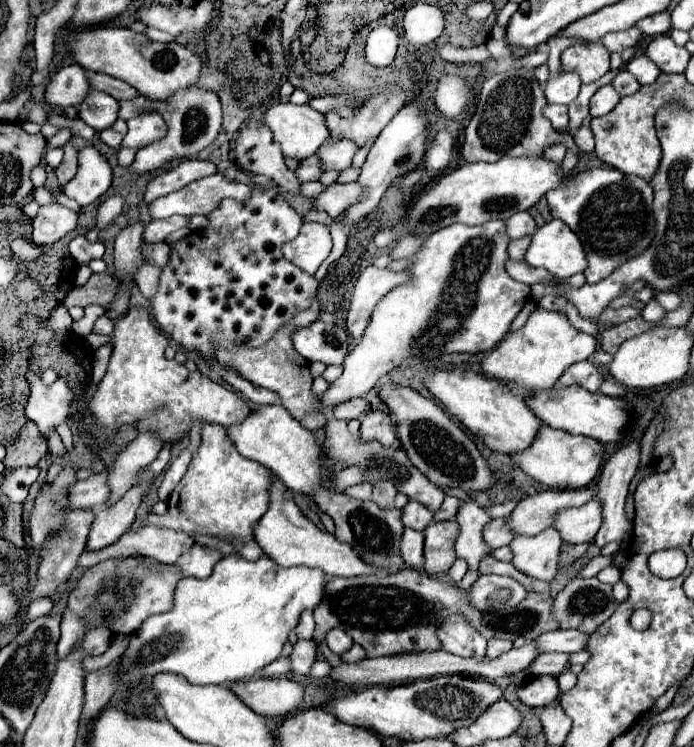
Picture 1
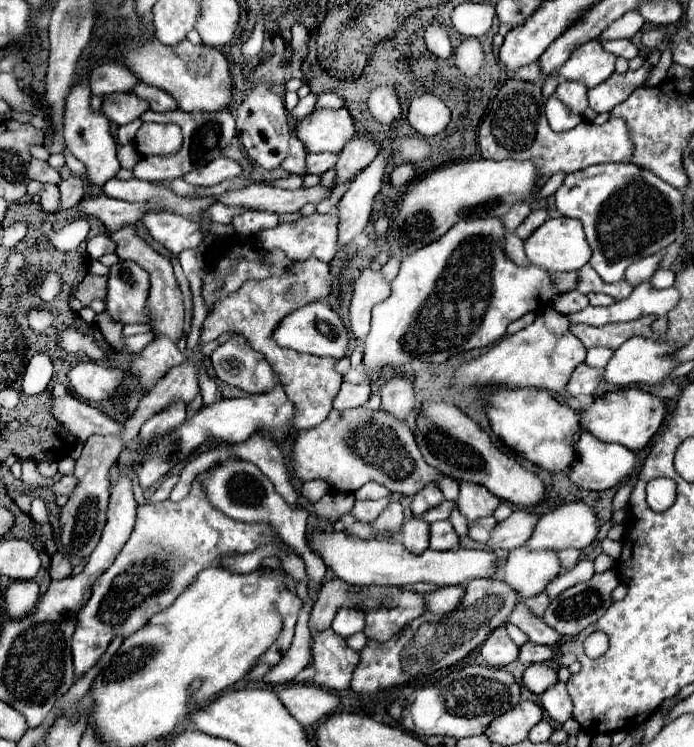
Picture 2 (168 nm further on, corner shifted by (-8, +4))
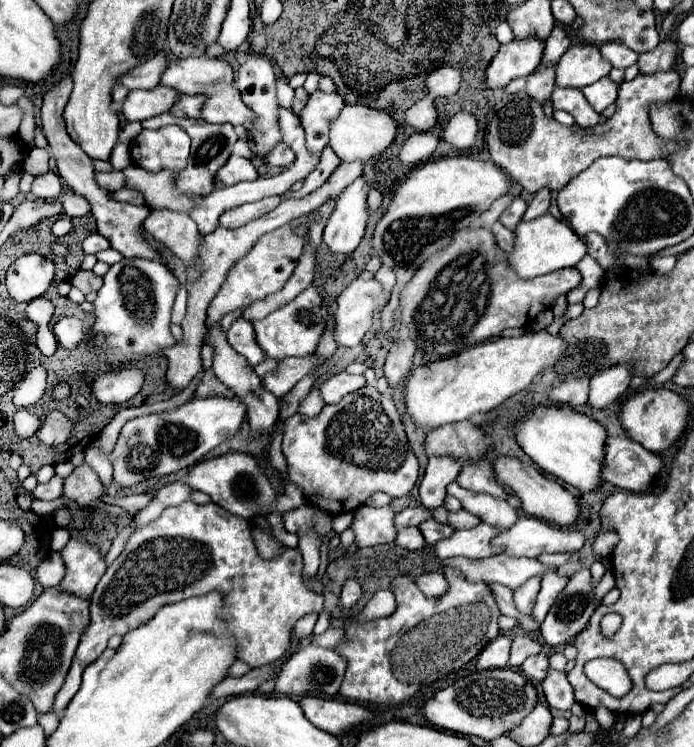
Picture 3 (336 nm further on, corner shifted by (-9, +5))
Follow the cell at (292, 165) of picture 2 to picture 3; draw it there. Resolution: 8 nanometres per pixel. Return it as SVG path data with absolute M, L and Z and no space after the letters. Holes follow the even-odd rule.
M279 142L275 146L275 150L267 156L267 162L273 164L273 166L291 166L293 160L295 160L295 152L283 142Z

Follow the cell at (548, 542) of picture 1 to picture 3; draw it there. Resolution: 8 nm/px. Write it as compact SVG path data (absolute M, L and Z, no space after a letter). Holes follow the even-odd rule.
M533 576L533 580L527 580L525 584L521 584L521 588L515 590L515 604L521 614L531 614L533 604L535 604L535 596L539 592L541 578L543 576Z

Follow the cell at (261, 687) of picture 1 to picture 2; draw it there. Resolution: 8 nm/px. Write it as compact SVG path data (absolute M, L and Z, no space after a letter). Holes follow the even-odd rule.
M306 683L286 687L278 693L278 697L302 725L314 725L334 715L340 705L340 699L334 693Z

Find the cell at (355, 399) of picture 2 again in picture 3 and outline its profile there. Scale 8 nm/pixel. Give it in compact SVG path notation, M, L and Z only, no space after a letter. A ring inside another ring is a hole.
M339 372L333 378L329 378L325 384L321 384L321 396L323 396L325 404L337 404L343 396L347 396L349 392L355 392L357 388L363 388L363 386L365 386L363 376Z

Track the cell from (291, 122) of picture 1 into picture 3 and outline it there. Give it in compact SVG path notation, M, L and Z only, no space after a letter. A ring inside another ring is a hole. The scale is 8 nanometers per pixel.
M345 106L337 118L329 122L329 146L343 162L353 160L371 160L385 152L389 144L393 144L397 136L397 120L383 110L367 108L367 106Z

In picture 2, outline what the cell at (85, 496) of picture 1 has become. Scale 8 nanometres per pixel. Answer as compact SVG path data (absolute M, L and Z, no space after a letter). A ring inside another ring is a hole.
M66 475L66 477L60 477L56 483L52 483L50 491L54 495L70 495L74 487L76 487L76 477L74 475Z

